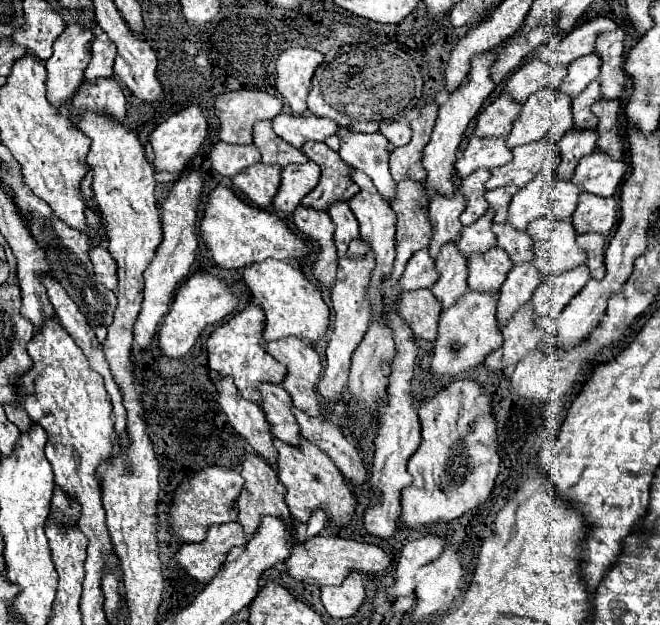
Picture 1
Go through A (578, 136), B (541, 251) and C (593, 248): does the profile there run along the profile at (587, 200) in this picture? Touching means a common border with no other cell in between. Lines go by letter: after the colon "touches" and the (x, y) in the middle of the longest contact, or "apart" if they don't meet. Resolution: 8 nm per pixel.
A: apart
B: touches (574, 226)
C: touches (594, 232)

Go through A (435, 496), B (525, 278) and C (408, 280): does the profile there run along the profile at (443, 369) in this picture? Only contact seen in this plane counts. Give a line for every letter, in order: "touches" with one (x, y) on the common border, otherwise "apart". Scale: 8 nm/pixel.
A: touches (454, 378)
B: touches (496, 309)
C: apart

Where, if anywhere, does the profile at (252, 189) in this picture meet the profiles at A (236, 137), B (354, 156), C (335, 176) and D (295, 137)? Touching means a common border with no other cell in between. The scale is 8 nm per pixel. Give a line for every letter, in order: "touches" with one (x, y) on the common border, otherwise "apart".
A: apart
B: apart
C: apart
D: apart

